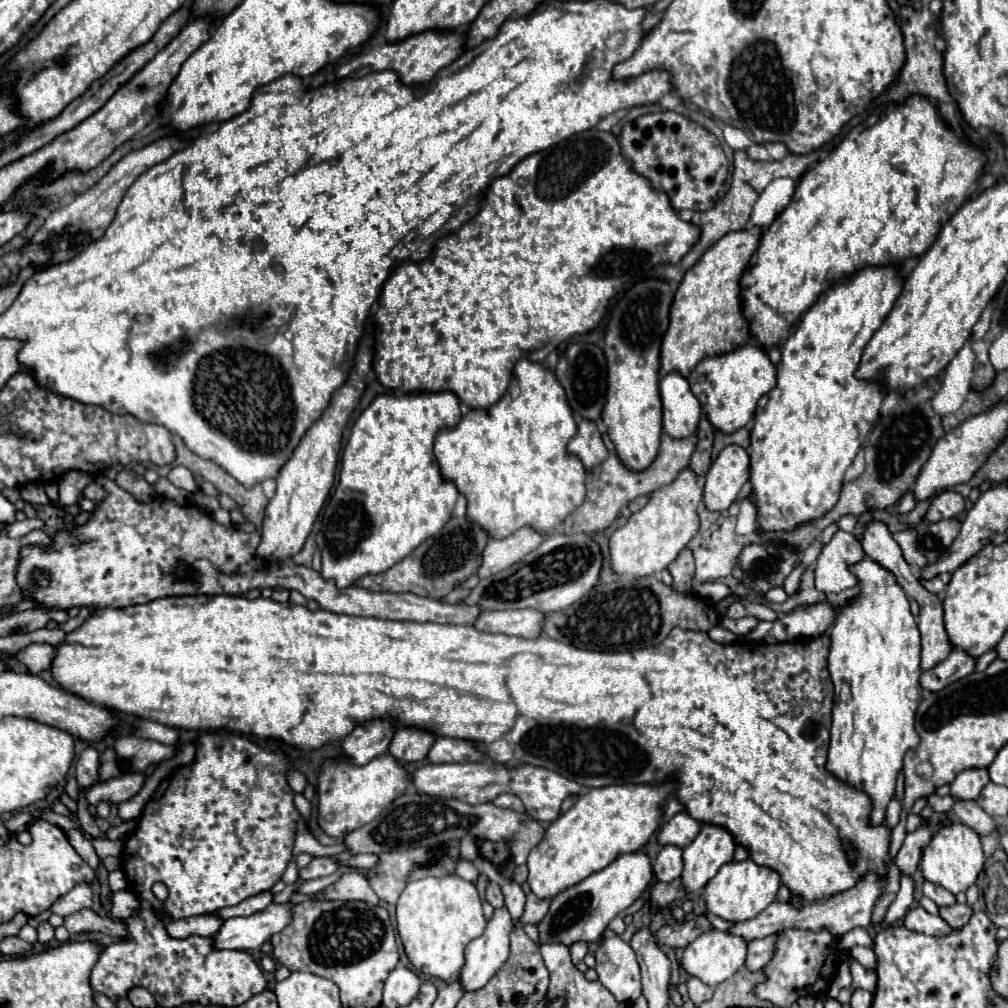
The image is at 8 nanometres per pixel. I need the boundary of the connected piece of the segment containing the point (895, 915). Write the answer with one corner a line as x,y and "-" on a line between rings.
902,876
900,879
900,889
896,898
890,904
884,922
892,925
895,921
902,919
914,901
914,883
910,876

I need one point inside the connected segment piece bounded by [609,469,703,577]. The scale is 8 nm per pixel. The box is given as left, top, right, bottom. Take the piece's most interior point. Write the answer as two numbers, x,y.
651,539

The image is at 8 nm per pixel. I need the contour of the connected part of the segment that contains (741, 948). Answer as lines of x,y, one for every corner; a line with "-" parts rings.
711,929
707,933
703,933
699,939
695,939
691,945
685,947
683,959
681,959
681,967
691,977
701,979
709,987
715,987
715,985
727,981
729,977
733,977
737,973
737,969
743,967
745,955
747,955
747,941
745,939
739,939
737,935
731,935
727,931

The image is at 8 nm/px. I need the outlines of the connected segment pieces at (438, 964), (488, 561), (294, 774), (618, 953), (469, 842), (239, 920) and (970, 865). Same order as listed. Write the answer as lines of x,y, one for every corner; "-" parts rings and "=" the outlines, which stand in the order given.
457,875
409,881
397,901
395,913
397,933
413,969
443,981
451,981
461,971
467,943
477,939
487,925
475,883
=
523,527
515,535
509,535
507,539
489,539
481,555
481,565
477,569
479,579
485,579
519,563
519,559
523,559
523,555
539,547
541,541
543,535
533,531
531,527
=
289,769
289,771
287,771
287,783
289,783
289,787
291,787
295,793
303,793
303,789
305,789
305,785
307,785
307,779
305,779
305,775
303,775
301,771
=
607,935
595,949
595,971
603,987
621,1003
633,1003
641,995
641,973
633,949
617,935
=
469,834
460,840
460,857
467,860
474,860
478,856
475,840
476,837
=
271,903
263,911
257,911
249,917
231,917
223,921
221,929
213,937
215,949
233,949
233,951
251,951
259,949
271,935
279,933
291,921
291,905
=
953,821
949,827
947,825
939,827
929,845
923,849
923,859
921,859
923,877
935,885
945,887
951,893
967,891
967,887
971,887
977,881
977,875
983,871
983,865
985,865
985,855
981,849
979,835
961,821

